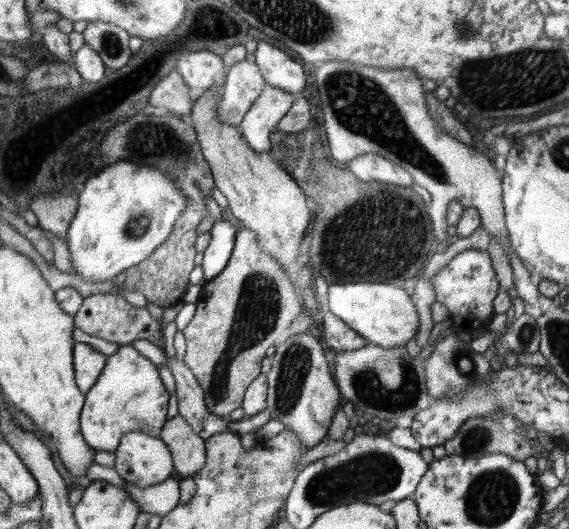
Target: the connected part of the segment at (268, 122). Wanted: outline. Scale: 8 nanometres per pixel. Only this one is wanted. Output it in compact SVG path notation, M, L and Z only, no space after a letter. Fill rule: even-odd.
M265 84L261 95L238 125L241 137L249 147L261 154L270 151L271 134L277 131L277 124L289 112L293 100L295 95Z

